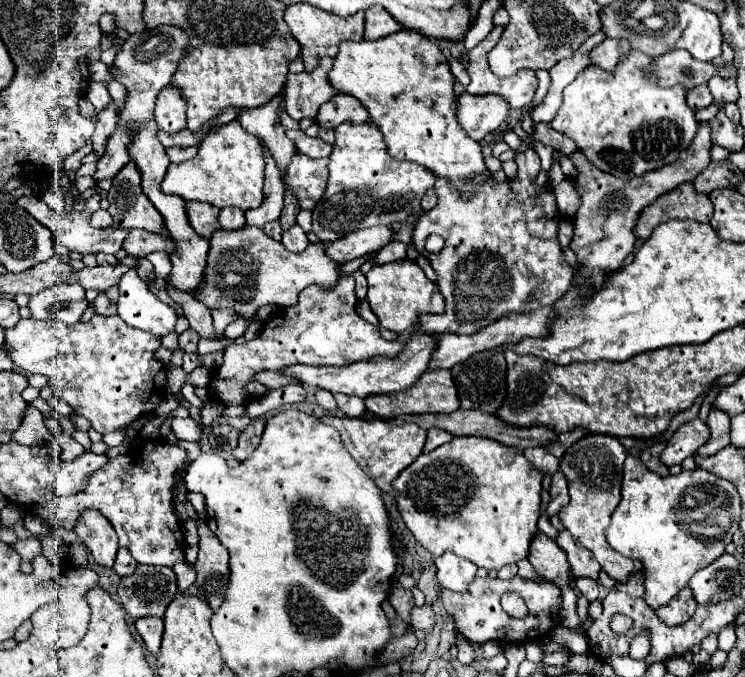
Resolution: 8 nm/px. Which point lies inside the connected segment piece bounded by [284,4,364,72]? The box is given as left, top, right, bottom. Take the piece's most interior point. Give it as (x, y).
(318, 33)

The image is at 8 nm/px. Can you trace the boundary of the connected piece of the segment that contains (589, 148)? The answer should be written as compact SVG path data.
M632 50L630 56L624 56L624 60L616 64L614 72L604 72L594 64L586 66L576 76L576 80L566 86L564 104L550 122L554 130L572 138L596 168L622 180L630 180L634 176L642 176L644 172L676 162L678 154L688 148L696 134L698 122L686 104L686 90L682 86L662 88L656 80L656 72L650 70L652 62L652 56L644 56L642 52Z

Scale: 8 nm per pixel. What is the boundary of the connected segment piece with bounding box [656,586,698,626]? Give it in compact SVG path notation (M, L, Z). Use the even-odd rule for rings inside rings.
M686 586L686 588L680 590L678 596L674 596L668 604L660 606L660 608L656 610L656 614L658 614L658 618L660 618L662 622L666 622L668 626L676 626L676 624L686 622L686 620L694 614L696 606L698 606L698 604L696 604L696 600L694 600L694 596L692 596L692 590Z

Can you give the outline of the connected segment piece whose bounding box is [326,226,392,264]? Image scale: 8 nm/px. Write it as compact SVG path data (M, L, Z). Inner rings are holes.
M376 226L376 228L352 232L340 240L334 240L332 244L328 244L326 252L330 260L334 260L336 264L342 264L354 258L362 258L372 250L380 250L390 240L392 240L392 230L388 226Z

